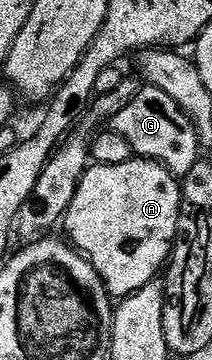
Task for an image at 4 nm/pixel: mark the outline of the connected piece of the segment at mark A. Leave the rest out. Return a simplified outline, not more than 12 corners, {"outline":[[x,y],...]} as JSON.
{"outline":[[153,160],[93,164],[63,229],[110,297],[173,254],[178,177]]}

